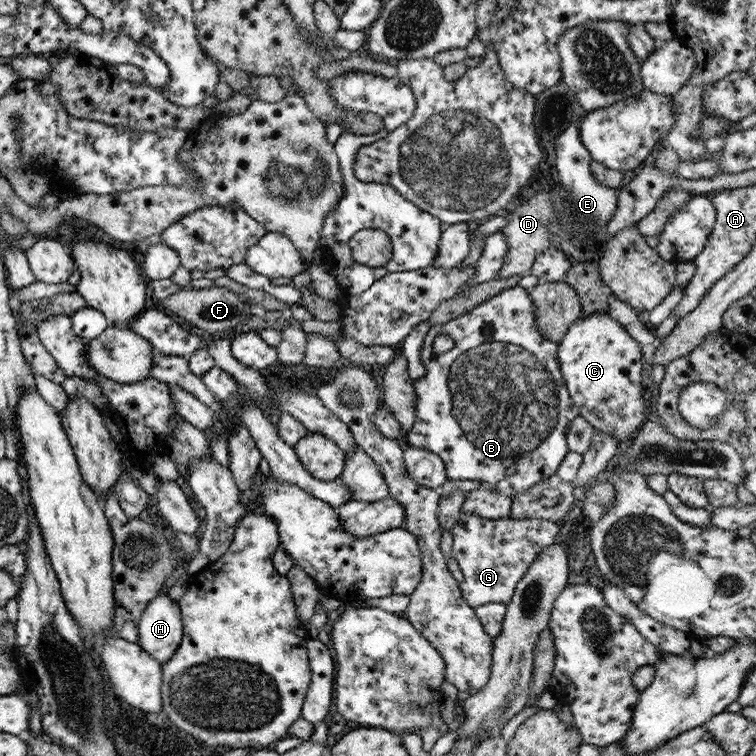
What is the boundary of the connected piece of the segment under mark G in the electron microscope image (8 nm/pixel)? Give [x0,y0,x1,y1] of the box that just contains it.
[450,513,558,608]

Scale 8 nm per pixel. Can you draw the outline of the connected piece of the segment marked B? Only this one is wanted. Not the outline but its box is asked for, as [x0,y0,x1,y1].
[404,285,578,497]

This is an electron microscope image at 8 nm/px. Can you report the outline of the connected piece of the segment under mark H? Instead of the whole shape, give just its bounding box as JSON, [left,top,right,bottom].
[136,594,182,665]

